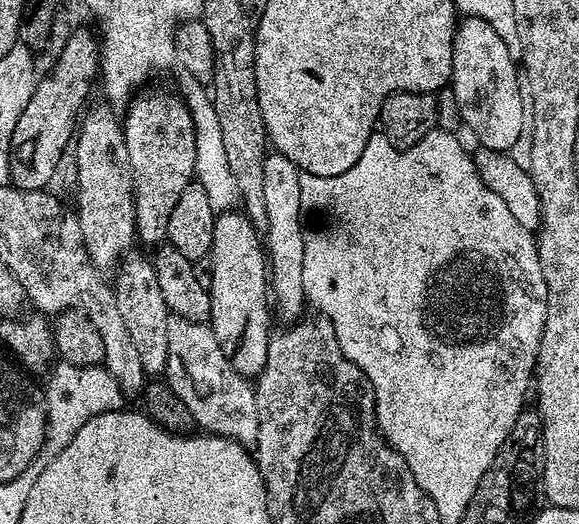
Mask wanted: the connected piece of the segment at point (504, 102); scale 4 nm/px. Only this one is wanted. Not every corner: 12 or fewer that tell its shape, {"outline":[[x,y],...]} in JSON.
{"outline":[[475,16],[457,21],[448,86],[481,147],[528,127],[520,68]]}

